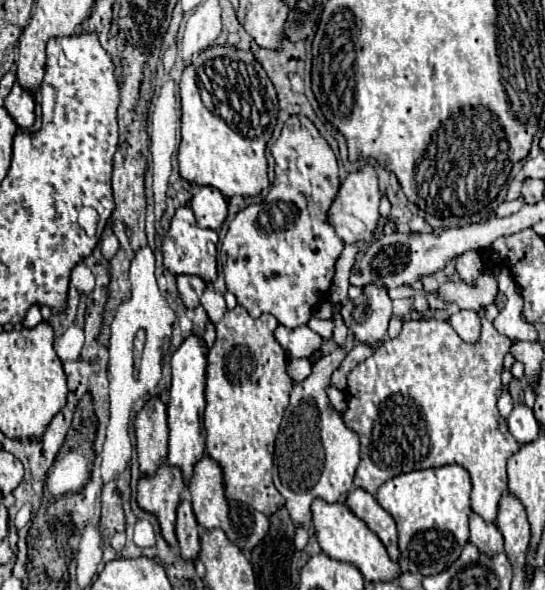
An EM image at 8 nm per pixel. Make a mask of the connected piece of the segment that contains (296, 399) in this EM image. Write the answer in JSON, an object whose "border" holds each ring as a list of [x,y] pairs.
{"border":[[[350,333],[344,345],[336,347],[330,355],[314,363],[308,379],[294,383],[290,393],[290,403],[284,411],[280,431],[276,437],[274,453],[274,487],[286,499],[286,509],[294,523],[310,527],[312,513],[310,503],[320,497],[328,503],[344,499],[352,489],[352,479],[360,463],[360,439],[346,423],[342,415],[330,405],[326,387],[330,385],[332,371],[344,361],[344,357],[354,349],[356,337]]]}

